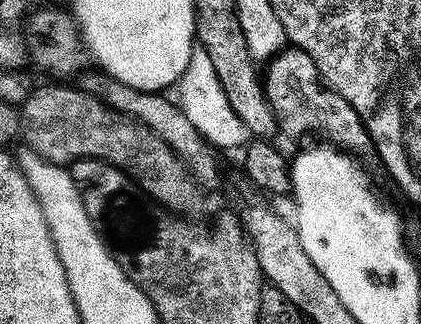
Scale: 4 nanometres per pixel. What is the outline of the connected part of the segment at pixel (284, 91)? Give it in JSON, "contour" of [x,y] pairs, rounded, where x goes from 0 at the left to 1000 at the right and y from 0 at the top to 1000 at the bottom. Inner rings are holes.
{"contour":[[[679,142],[637,188],[634,207],[639,225],[632,219],[625,235],[629,293],[639,299],[639,324],[658,355],[658,380],[670,410],[677,404],[686,420],[701,417],[705,367],[713,364],[715,346],[724,346],[727,364],[743,370],[746,389],[762,404],[762,420],[772,429],[765,435],[831,475],[888,466],[886,432],[867,398],[857,358],[805,287],[772,269],[753,228],[748,191],[739,191],[739,167],[729,167],[717,148]],[[686,235],[696,235],[689,259]]]}

